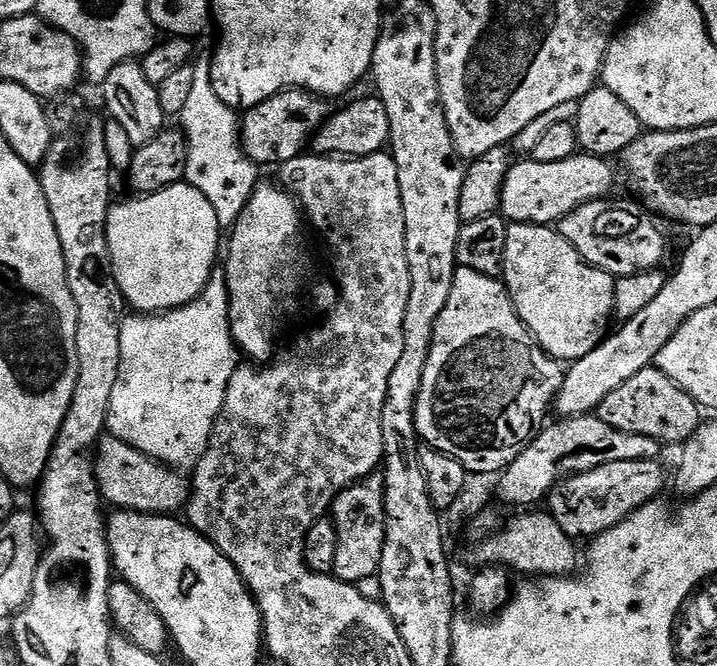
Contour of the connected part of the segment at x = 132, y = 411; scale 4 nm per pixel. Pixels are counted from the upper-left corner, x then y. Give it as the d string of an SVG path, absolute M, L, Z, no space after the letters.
M213 271L212 279L208 281L199 298L184 304L180 308L172 308L169 312L157 312L155 314L128 314L125 315L120 326L120 337L122 338L122 358L118 370L118 382L114 382L114 390L110 394L110 406L108 407L107 431L117 436L122 442L134 446L134 450L142 450L152 460L159 460L165 466L176 466L179 460L187 456L199 458L208 444L212 428L216 425L218 414L222 410L222 402L226 398L226 386L228 379L234 374L238 366L238 349L232 342L232 331L230 330L230 294L228 293L228 278L223 271Z

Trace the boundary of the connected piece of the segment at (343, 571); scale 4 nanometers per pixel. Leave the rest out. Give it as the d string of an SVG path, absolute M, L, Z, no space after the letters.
M379 475L365 476L362 480L343 488L332 500L330 519L336 528L336 549L332 562L331 575L344 584L363 585L363 580L368 580L377 575L380 567L380 554L384 545L384 482Z

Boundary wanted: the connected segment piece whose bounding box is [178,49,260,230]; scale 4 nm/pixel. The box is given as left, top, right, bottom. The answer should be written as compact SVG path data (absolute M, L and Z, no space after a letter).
M208 49L197 55L193 68L194 85L190 90L184 111L180 112L179 123L187 138L187 168L185 183L198 189L214 208L221 229L231 229L253 196L260 182L259 167L244 153L240 139L240 118L218 97L212 82L213 53Z

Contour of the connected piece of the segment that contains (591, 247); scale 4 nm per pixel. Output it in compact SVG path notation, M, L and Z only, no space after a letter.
M612 199L591 200L570 210L558 222L560 236L578 250L587 264L614 277L657 271L664 260L664 232L652 221L653 213L639 203Z

